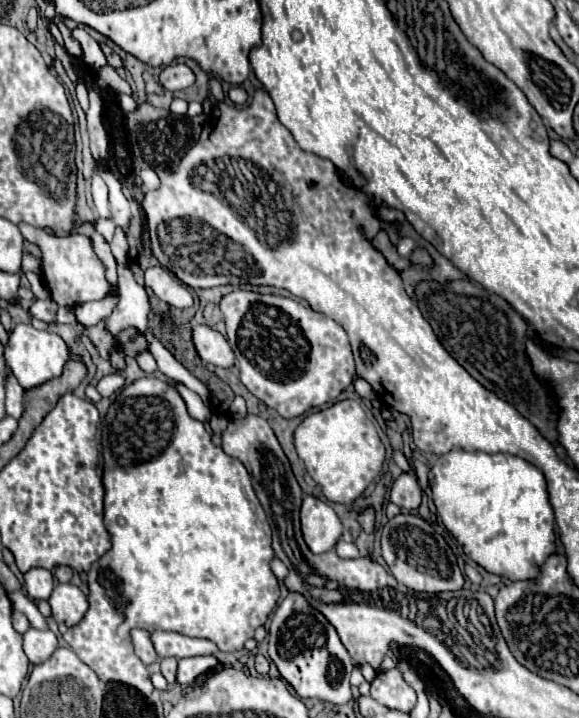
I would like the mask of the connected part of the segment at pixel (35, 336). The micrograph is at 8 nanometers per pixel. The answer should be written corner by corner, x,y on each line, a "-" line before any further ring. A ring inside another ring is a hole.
31,324
15,326
5,344
5,360
23,390
31,390
35,386
45,384
47,380
60,376
69,358
69,348
64,340
53,332
35,330

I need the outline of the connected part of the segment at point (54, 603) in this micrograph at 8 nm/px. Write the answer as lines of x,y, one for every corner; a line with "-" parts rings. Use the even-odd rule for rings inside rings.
55,584
51,596
49,596
51,616
57,622
65,622
67,626
75,626
85,616
89,602
87,596
73,584

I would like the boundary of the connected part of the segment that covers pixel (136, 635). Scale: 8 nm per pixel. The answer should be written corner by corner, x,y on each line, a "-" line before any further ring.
133,630
131,632
131,640
133,640
133,646
135,646
135,654
141,658
141,662
145,666
153,664
159,660
155,648
153,648
153,642
151,642
151,632
147,630

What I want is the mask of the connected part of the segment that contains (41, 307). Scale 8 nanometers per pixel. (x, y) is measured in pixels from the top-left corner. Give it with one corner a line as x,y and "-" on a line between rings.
51,298
35,300
27,310
29,318
37,318
37,320
45,320
45,322
55,320
55,312
57,312
57,304

